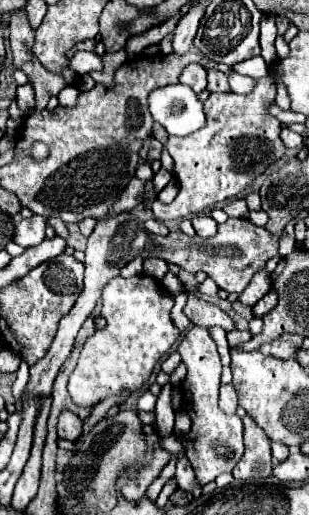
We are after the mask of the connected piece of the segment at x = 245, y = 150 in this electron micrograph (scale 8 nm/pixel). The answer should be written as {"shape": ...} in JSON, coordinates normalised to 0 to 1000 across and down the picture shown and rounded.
{"shape":[[[871,146],[832,153],[825,173],[806,184],[683,181],[663,196],[670,243],[599,270],[547,266],[534,278],[573,324],[566,344],[579,351],[579,375],[547,398],[489,398],[502,425],[618,425],[657,417],[663,406],[702,394],[754,390],[812,359],[812,351],[851,340],[864,324],[922,305],[929,285],[903,266],[909,239],[871,219],[883,200],[890,157]]]}

